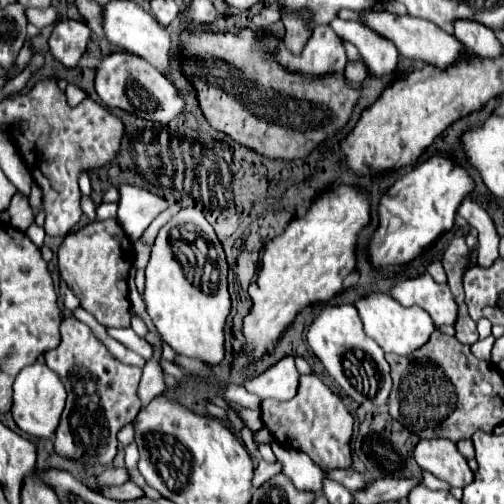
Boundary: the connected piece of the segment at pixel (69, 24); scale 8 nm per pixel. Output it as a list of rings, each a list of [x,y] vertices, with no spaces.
[[[72,18],[60,20],[54,26],[52,36],[48,40],[50,52],[66,68],[74,68],[78,64],[80,56],[86,52],[88,42],[90,42],[90,28],[84,22]]]

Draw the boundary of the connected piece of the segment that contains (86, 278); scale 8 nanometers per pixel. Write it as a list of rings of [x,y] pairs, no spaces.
[[[116,218],[104,222],[90,222],[84,232],[70,234],[58,248],[59,273],[78,296],[80,306],[106,328],[130,326],[130,300],[126,278],[132,268],[132,262],[134,246]]]

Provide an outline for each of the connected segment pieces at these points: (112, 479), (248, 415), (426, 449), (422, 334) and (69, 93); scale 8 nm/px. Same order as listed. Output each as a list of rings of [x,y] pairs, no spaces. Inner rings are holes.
[[[106,468],[100,474],[100,482],[102,484],[124,484],[128,480],[130,480],[130,476],[128,476],[126,468]]]
[[[232,404],[234,408],[238,408],[240,410],[240,416],[246,420],[246,424],[252,428],[252,432],[256,432],[256,430],[260,430],[262,428],[262,420],[260,420],[260,412],[252,412],[252,410],[246,410],[246,408],[240,408],[240,406],[236,406],[236,404]]]
[[[446,438],[420,440],[414,448],[414,460],[422,470],[432,472],[436,478],[446,480],[450,486],[464,488],[474,478],[466,458],[458,452],[456,444],[446,442]]]
[[[370,294],[370,296],[362,298],[360,302],[356,302],[356,308],[364,322],[366,334],[372,336],[382,346],[384,352],[392,352],[392,354],[400,354],[400,356],[412,354],[414,350],[424,346],[424,342],[428,342],[428,338],[436,330],[432,318],[426,314],[426,310],[422,310],[418,306],[412,306],[412,308],[400,306],[400,302],[396,302],[388,294]]]
[[[68,84],[68,88],[66,88],[66,100],[68,100],[68,106],[80,104],[84,98],[86,98],[86,92],[84,92],[84,90],[80,90],[78,86]]]

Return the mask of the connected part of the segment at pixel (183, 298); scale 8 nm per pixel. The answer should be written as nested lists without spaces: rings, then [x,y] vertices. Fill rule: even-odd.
[[[186,208],[176,214],[168,224],[164,224],[152,246],[150,262],[146,266],[146,310],[156,324],[164,342],[172,346],[174,352],[198,358],[202,362],[218,364],[224,358],[224,320],[230,312],[230,294],[226,284],[228,264],[220,240],[214,234],[214,228],[208,224],[204,214],[198,208]]]

